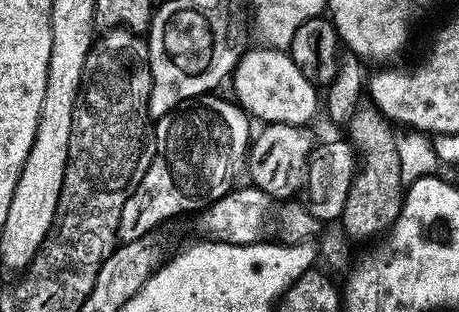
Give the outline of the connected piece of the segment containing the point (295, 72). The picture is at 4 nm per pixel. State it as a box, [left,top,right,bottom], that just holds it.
[232,48,319,126]

